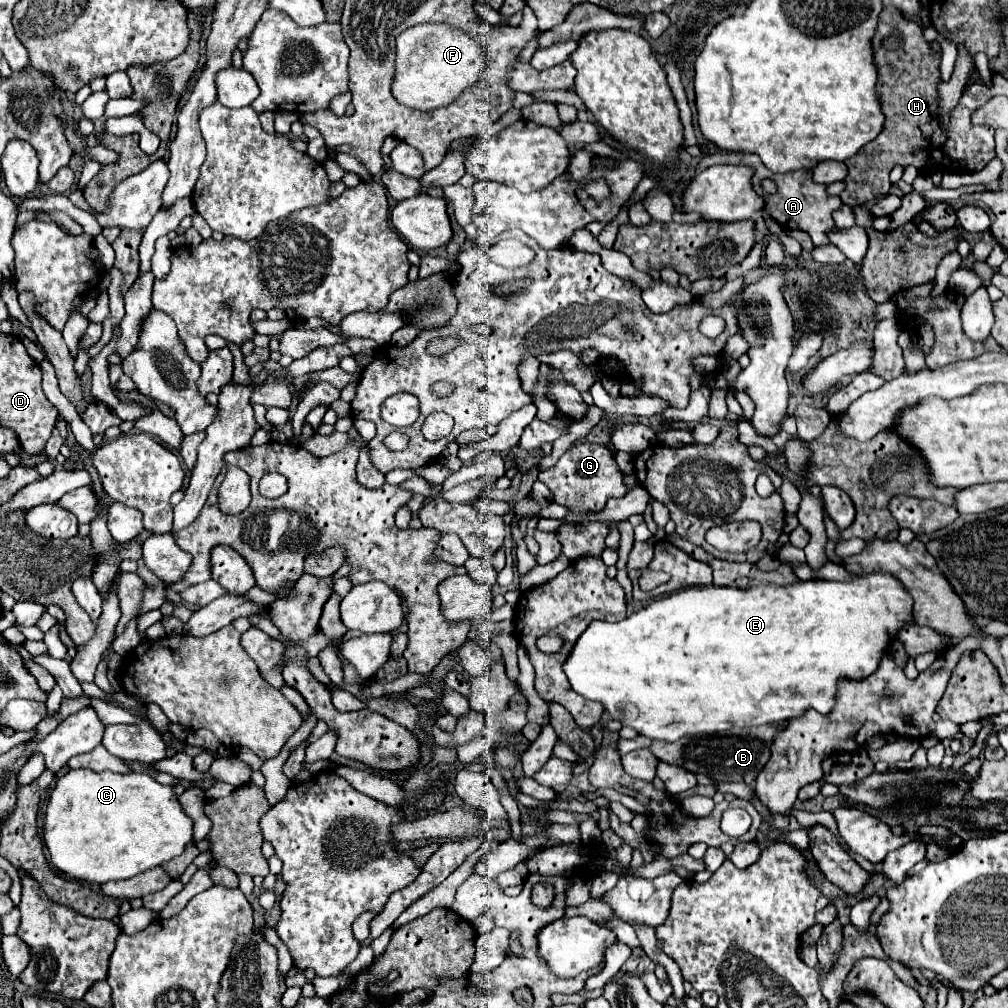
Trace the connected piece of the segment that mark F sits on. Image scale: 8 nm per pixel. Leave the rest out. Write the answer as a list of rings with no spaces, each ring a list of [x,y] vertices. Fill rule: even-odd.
[[[450,25],[410,27],[396,39],[396,77],[394,97],[408,107],[428,111],[452,103],[466,87],[474,85],[484,73],[484,51],[464,31]]]

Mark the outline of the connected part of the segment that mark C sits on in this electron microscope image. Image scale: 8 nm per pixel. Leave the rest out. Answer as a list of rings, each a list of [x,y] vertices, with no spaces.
[[[76,769],[58,779],[50,793],[44,815],[44,843],[50,851],[50,861],[62,873],[90,883],[108,883],[114,879],[130,879],[142,871],[154,869],[164,861],[182,855],[192,843],[194,821],[184,813],[170,785],[160,785],[148,773],[112,773]]]

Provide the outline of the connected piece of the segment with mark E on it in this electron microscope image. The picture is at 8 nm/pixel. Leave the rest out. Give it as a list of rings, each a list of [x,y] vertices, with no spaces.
[[[878,571],[872,575],[858,575],[858,577],[844,579],[844,581],[814,579],[814,581],[798,581],[792,585],[760,583],[748,589],[732,589],[732,587],[716,587],[716,585],[690,587],[690,589],[680,589],[666,597],[650,601],[650,605],[646,605],[644,609],[626,617],[620,623],[594,621],[576,641],[570,657],[564,663],[564,673],[568,675],[568,681],[572,683],[572,689],[576,693],[580,693],[586,699],[600,701],[612,719],[628,727],[634,727],[638,733],[654,741],[676,741],[684,735],[712,735],[724,733],[733,727],[752,727],[752,725],[788,721],[788,719],[804,715],[804,711],[808,709],[816,709],[818,713],[826,715],[828,711],[832,711],[836,703],[836,691],[838,691],[840,679],[860,681],[872,675],[880,665],[882,653],[898,637],[900,629],[912,623],[914,623],[912,599],[908,597],[904,585],[892,575],[886,575],[886,571]]]

